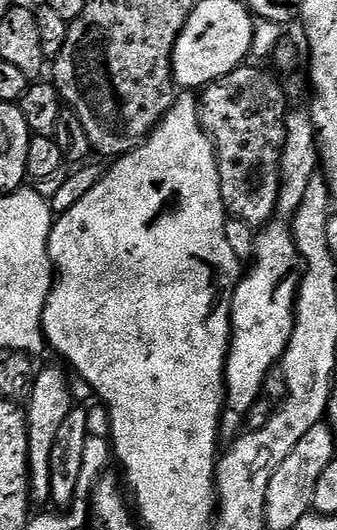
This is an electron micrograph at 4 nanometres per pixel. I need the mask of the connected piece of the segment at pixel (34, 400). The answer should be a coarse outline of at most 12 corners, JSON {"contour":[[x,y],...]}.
{"contour":[[39,371],[26,399],[33,503],[50,499],[50,451],[74,409],[69,375]]}

